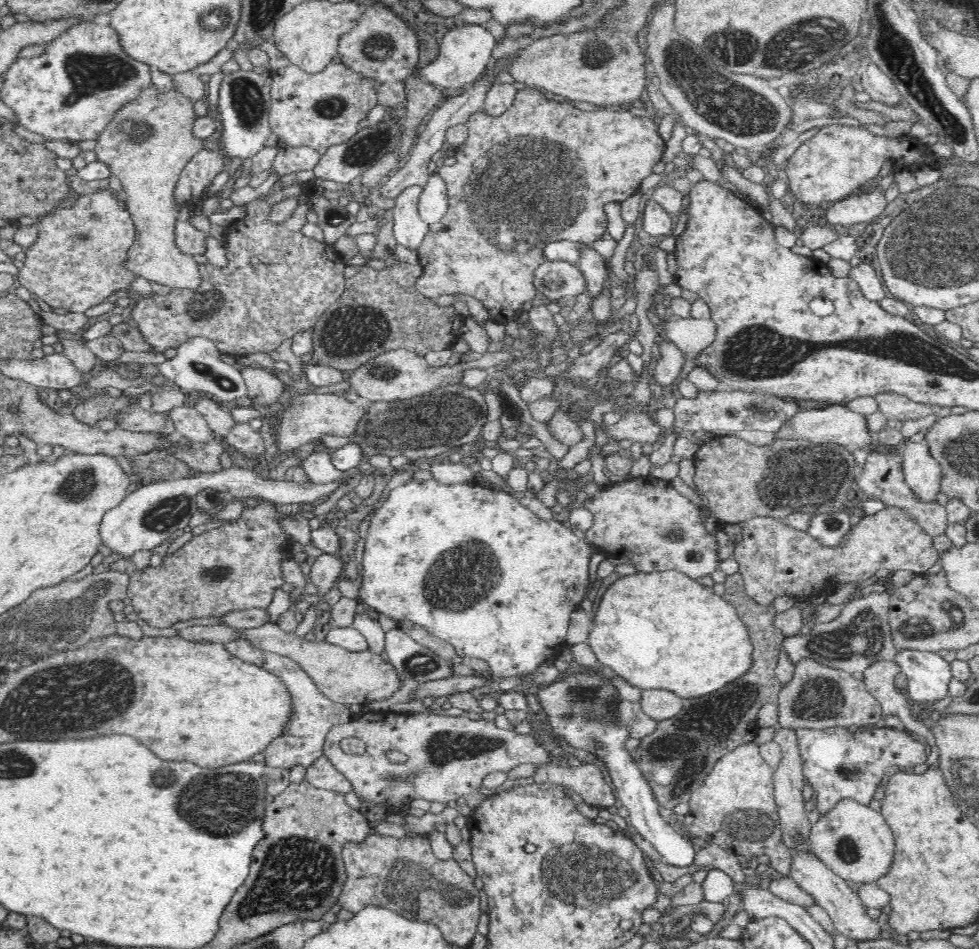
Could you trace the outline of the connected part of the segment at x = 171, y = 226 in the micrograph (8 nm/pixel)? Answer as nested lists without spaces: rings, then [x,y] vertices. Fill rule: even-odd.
[[[150,85],[139,92],[139,95],[125,105],[122,105],[110,124],[107,124],[100,137],[96,140],[95,152],[100,161],[108,163],[111,174],[114,174],[122,186],[122,195],[126,202],[126,212],[130,215],[131,223],[136,228],[134,240],[126,249],[126,262],[122,264],[126,270],[134,272],[146,280],[160,282],[168,288],[189,290],[198,288],[200,284],[197,263],[178,247],[176,241],[176,220],[180,216],[180,206],[176,200],[176,184],[186,161],[198,150],[204,150],[202,139],[192,135],[191,126],[197,115],[194,101],[186,98],[176,90],[158,91]]]

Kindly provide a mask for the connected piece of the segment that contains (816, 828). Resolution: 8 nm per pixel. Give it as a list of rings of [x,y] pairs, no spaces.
[[[840,797],[829,809],[819,813],[818,820],[809,823],[807,840],[822,862],[852,884],[875,882],[876,877],[887,871],[893,851],[893,838],[883,814],[854,797]]]

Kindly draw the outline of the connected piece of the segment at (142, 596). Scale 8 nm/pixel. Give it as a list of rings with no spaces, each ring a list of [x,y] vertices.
[[[264,501],[251,509],[244,509],[240,518],[225,523],[220,528],[210,528],[198,536],[193,536],[174,554],[166,554],[158,566],[148,564],[144,570],[135,570],[128,574],[129,592],[136,613],[150,628],[165,629],[178,622],[210,617],[224,617],[233,610],[249,609],[260,606],[268,608],[276,588],[282,588],[282,561],[290,558],[285,552],[288,536],[278,527],[278,512],[272,501]]]

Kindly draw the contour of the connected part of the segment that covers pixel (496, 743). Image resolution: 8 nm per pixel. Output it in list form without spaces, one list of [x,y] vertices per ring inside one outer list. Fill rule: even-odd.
[[[432,709],[424,710],[424,712],[416,712],[416,714],[395,714],[392,711],[374,711],[374,714],[378,714],[380,718],[370,718],[370,714],[368,714],[366,720],[356,719],[355,721],[351,720],[347,723],[331,726],[324,737],[322,750],[328,759],[332,761],[334,766],[336,766],[336,770],[344,776],[352,786],[354,786],[354,792],[356,792],[358,796],[364,797],[364,799],[372,799],[372,801],[380,803],[382,807],[386,807],[388,811],[400,813],[399,808],[403,804],[410,804],[412,800],[418,798],[430,802],[440,802],[440,804],[453,805],[458,801],[462,801],[464,797],[471,792],[476,791],[476,788],[482,784],[482,780],[490,773],[502,772],[507,774],[513,769],[512,766],[515,764],[546,764],[546,761],[552,761],[554,759],[552,754],[553,751],[546,746],[536,743],[532,735],[525,735],[517,733],[516,731],[512,732],[512,730],[504,730],[504,728],[500,729],[496,727],[494,722],[484,720],[482,716],[479,719],[468,718],[466,713],[461,716],[448,716],[446,714],[437,713]],[[342,740],[350,740],[350,744],[354,744],[354,746],[356,746],[356,740],[360,740],[358,746],[364,744],[362,754],[348,754],[348,752],[342,748]]]

